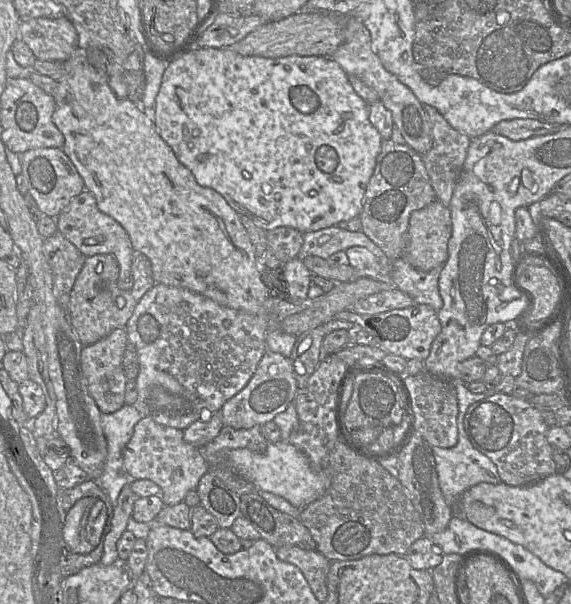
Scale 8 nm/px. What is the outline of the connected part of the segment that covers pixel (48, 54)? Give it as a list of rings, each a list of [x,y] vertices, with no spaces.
[[[66,17],[21,20],[19,39],[30,48],[36,59],[53,62],[69,59],[78,43],[77,32]]]

